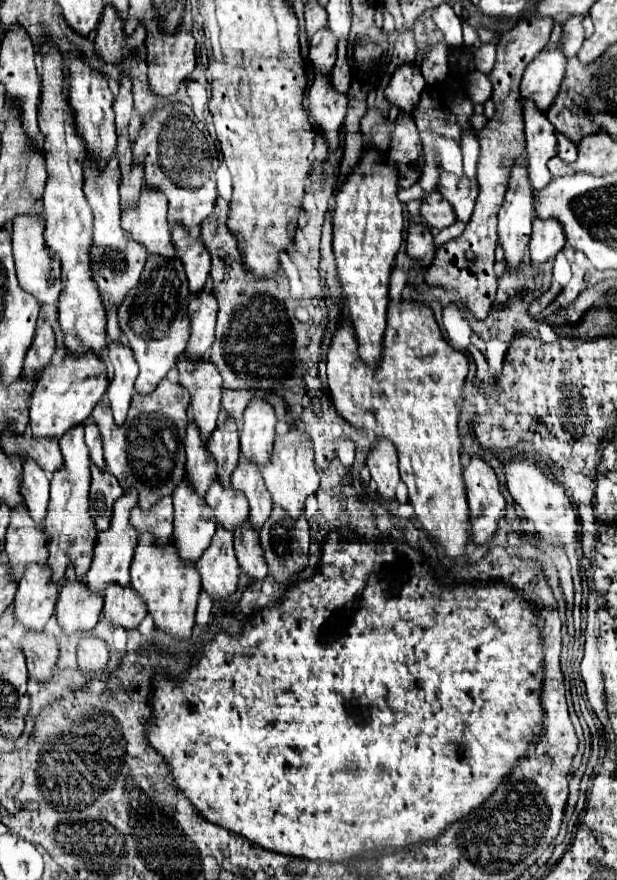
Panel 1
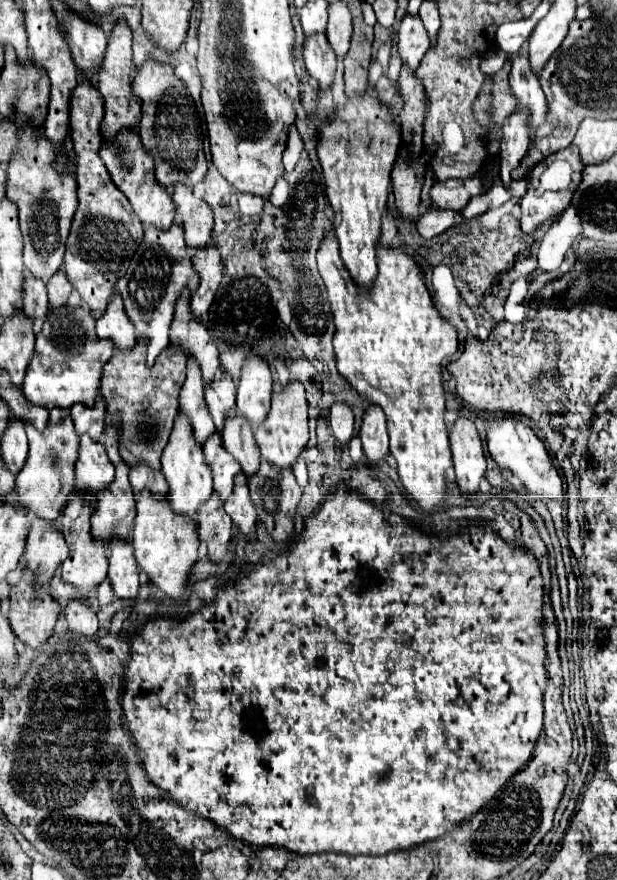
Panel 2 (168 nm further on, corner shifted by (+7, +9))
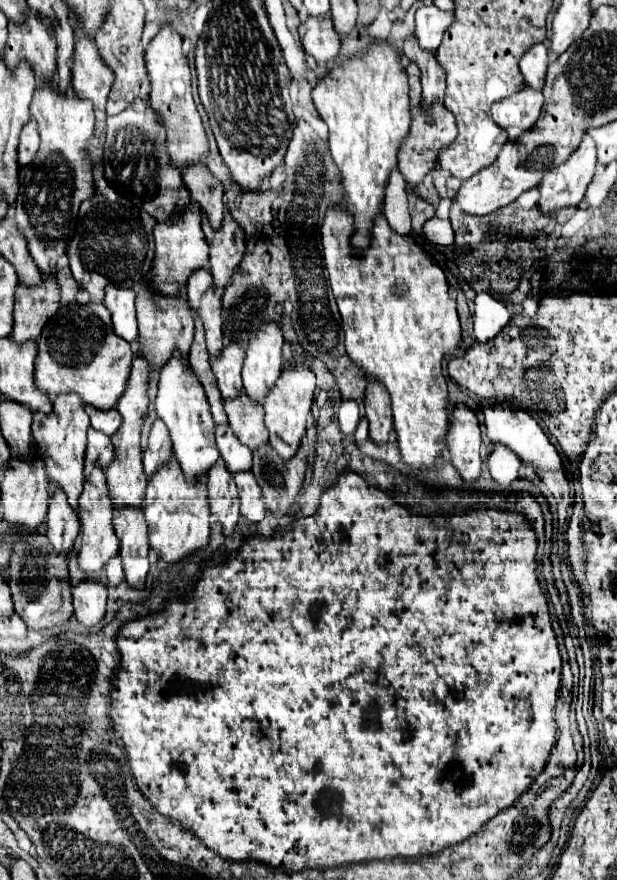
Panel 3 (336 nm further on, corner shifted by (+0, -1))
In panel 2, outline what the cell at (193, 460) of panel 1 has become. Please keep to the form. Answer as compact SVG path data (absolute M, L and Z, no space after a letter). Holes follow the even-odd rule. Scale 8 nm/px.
M191 358L187 360L187 378L179 394L179 412L183 412L189 418L193 426L193 436L199 446L203 446L207 438L215 434L213 420L203 400L203 380L201 380L199 364Z

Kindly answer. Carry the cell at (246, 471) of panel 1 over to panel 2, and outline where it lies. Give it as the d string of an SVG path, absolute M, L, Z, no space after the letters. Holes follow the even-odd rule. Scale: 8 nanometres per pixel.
M243 418L225 420L223 428L223 448L241 464L241 470L251 478L259 470L259 448L253 438L253 428Z

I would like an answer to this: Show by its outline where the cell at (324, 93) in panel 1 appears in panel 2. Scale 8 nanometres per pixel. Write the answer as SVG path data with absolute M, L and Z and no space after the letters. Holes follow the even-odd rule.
M323 34L305 40L305 50L303 50L307 74L313 78L315 86L319 90L331 88L335 80L335 54Z

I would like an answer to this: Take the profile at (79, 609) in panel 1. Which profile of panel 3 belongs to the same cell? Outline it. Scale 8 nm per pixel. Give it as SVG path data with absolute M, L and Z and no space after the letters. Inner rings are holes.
M94 470L90 474L90 478L84 482L84 490L82 490L80 500L78 500L78 510L80 510L80 522L82 522L78 562L84 570L100 570L100 568L106 566L106 562L112 556L118 554L118 536L114 534L114 524L112 524L114 506L110 506L104 470Z

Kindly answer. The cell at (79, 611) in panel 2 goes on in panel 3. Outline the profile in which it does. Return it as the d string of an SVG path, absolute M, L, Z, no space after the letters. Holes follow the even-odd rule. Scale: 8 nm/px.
M78 582L74 594L74 616L86 626L94 626L104 618L108 588L102 582Z

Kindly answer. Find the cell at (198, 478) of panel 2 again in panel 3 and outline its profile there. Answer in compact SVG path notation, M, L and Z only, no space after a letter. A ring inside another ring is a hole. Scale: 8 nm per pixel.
M178 350L170 356L170 362L160 370L158 378L158 394L154 400L154 408L158 416L166 422L172 438L174 454L182 466L182 472L194 480L208 472L218 460L218 446L214 442L214 420L210 418L210 406L206 402L206 394L194 370L190 370L190 360L178 354Z

